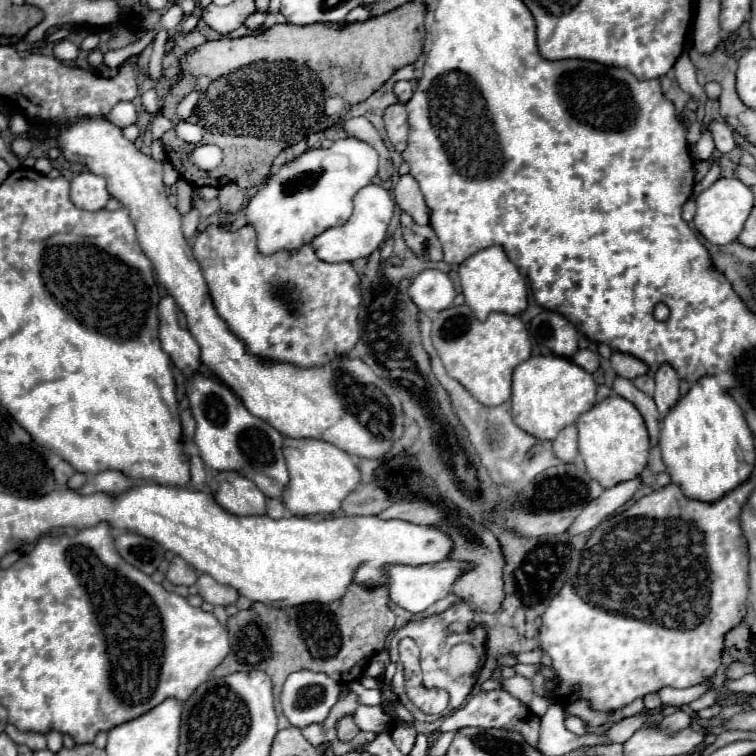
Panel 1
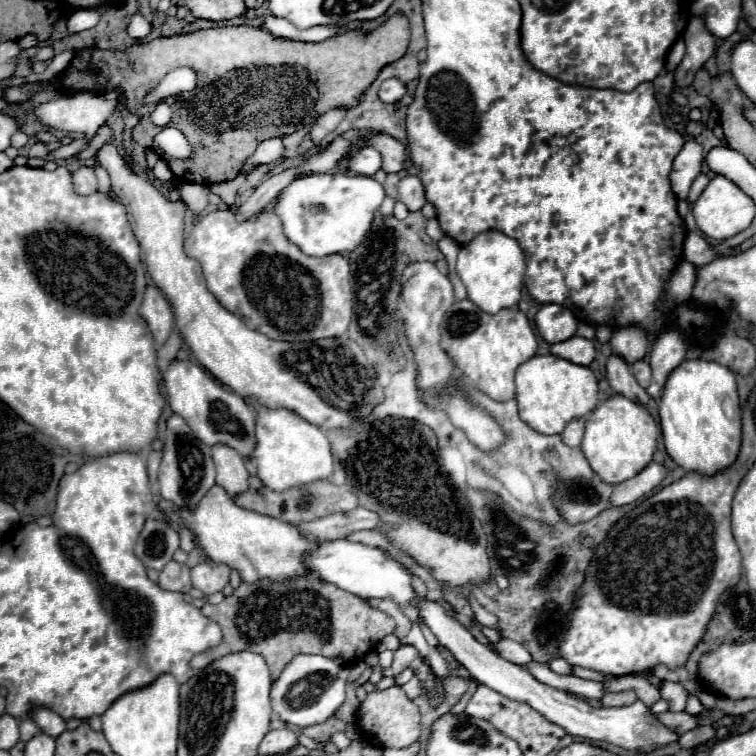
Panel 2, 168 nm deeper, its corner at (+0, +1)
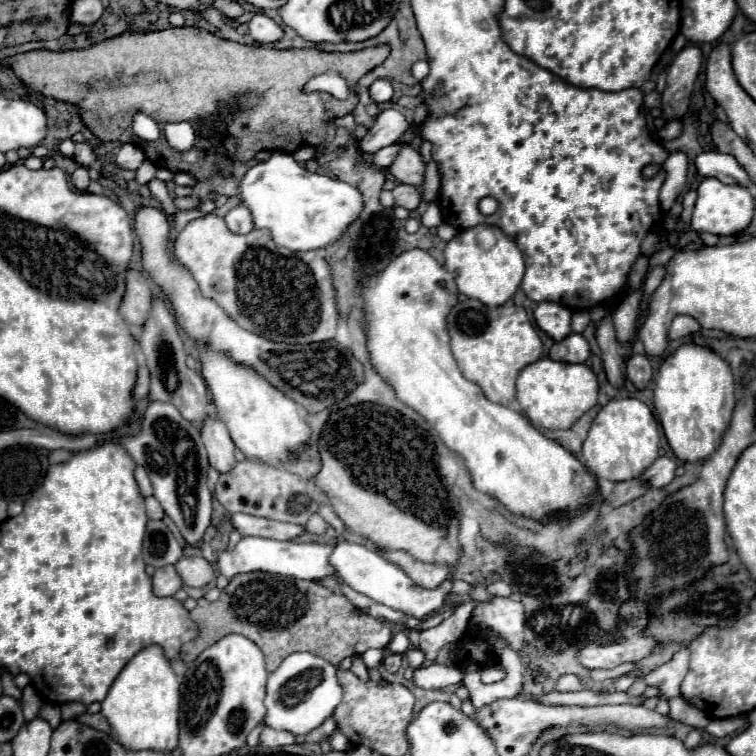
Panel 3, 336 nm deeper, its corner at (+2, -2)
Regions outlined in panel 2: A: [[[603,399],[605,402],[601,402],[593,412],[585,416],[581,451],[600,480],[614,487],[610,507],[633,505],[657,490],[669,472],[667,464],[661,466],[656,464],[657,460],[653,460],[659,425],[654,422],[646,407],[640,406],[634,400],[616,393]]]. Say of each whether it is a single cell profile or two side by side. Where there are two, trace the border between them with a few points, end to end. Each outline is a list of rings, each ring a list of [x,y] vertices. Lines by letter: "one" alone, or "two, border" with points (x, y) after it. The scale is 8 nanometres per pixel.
A: two, border (653, 460), (628, 479), (620, 481), (613, 486)

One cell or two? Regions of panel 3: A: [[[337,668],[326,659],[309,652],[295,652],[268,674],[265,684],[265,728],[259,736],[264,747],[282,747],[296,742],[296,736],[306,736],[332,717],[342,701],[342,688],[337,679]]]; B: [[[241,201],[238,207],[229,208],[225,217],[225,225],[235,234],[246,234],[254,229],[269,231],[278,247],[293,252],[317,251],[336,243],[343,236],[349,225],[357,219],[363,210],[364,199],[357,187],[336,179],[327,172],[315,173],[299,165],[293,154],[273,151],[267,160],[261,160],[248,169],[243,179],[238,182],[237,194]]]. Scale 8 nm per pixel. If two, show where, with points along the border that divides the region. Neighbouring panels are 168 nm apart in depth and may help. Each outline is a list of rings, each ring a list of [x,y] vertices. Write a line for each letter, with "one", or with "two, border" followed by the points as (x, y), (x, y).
A: two, border (266, 726), (271, 726), (278, 730), (288, 730), (295, 736)
B: two, border (240, 205), (244, 205), (250, 212), (254, 227)

